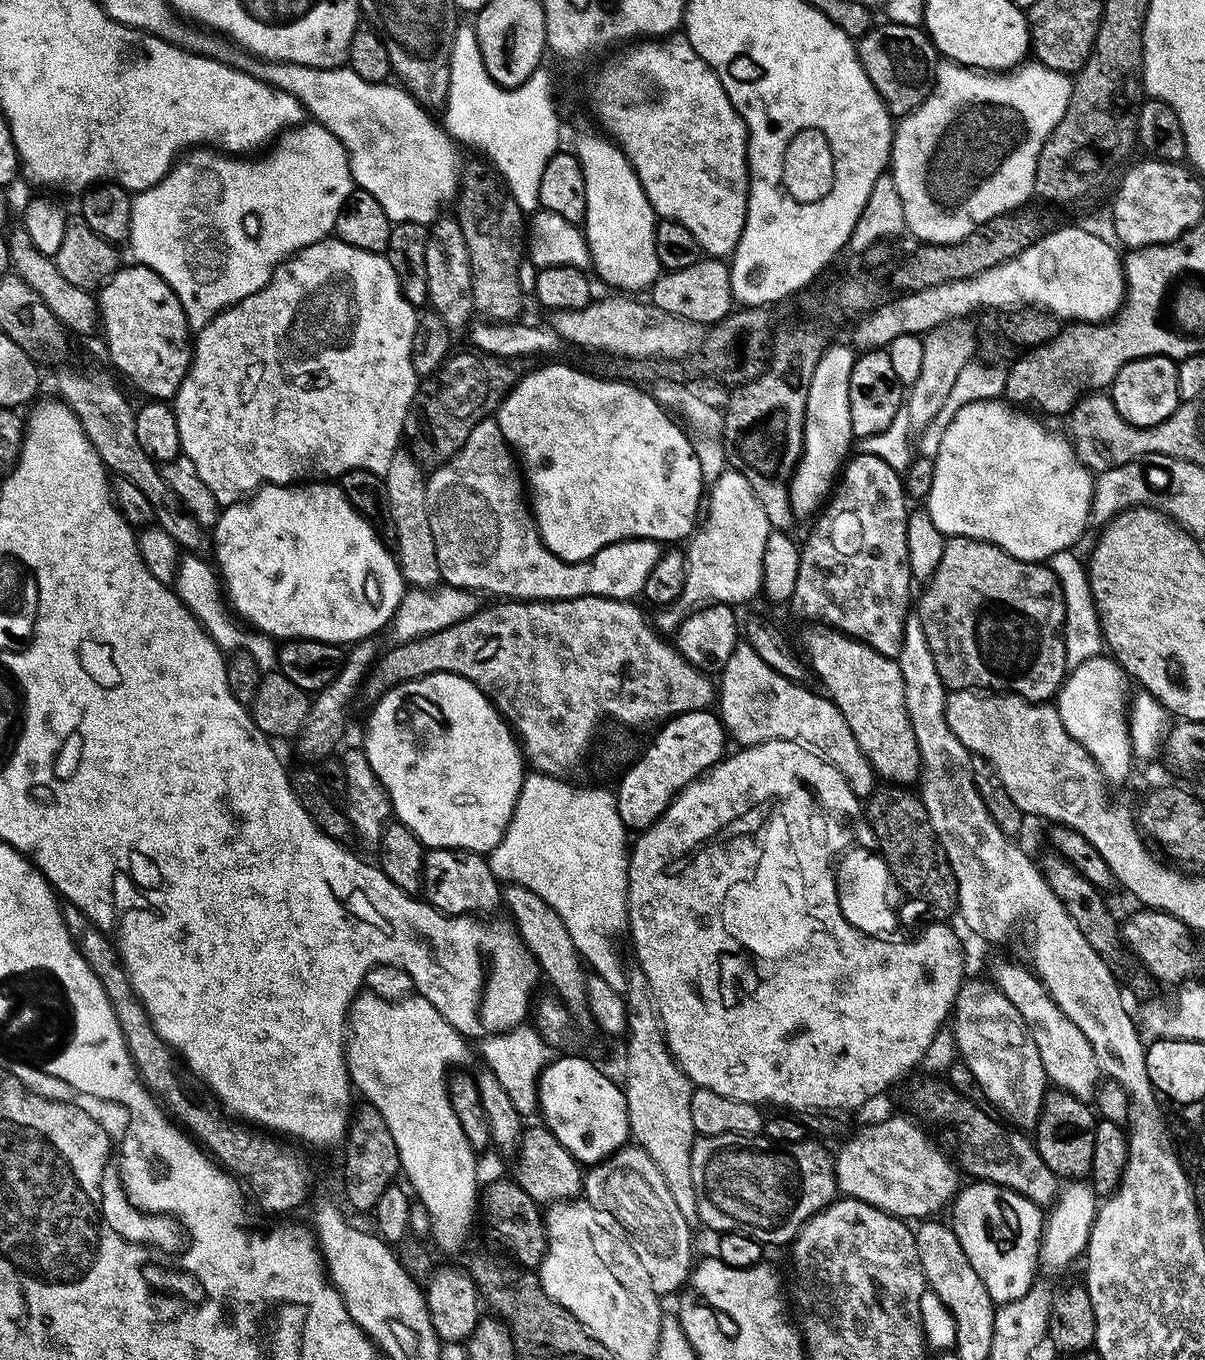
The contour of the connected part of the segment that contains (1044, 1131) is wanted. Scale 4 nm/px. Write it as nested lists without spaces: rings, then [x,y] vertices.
[[[1053,1087],[1044,1094],[1044,1105],[1034,1129],[1034,1143],[1046,1166],[1050,1166],[1058,1178],[1084,1178],[1092,1171],[1098,1120],[1093,1109],[1083,1103],[1087,1104],[1062,1088]]]

